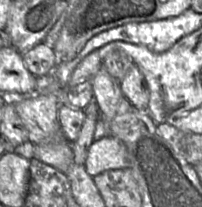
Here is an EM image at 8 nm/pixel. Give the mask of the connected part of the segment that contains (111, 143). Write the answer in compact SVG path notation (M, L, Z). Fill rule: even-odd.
M106 135L92 142L85 162L86 171L91 177L103 171L127 167L126 147L118 138Z

